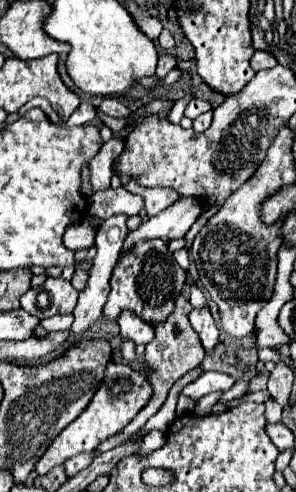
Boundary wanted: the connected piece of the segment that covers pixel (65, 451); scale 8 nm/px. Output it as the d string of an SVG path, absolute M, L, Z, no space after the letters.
M111 361L107 365L107 371L105 371L105 377L103 377L103 383L101 387L97 389L97 393L93 395L91 403L87 405L85 413L81 413L81 417L77 417L73 423L69 423L57 437L55 441L51 443L51 447L45 451L45 455L39 459L35 471L37 475L45 475L49 473L53 467L57 465L63 465L69 457L77 455L77 453L83 453L83 451L93 451L101 441L105 441L107 437L119 433L137 413L145 406L145 403L149 401L153 389L151 389L151 383L149 379L145 377L143 371L137 371L133 369L131 365L127 363L115 363Z

